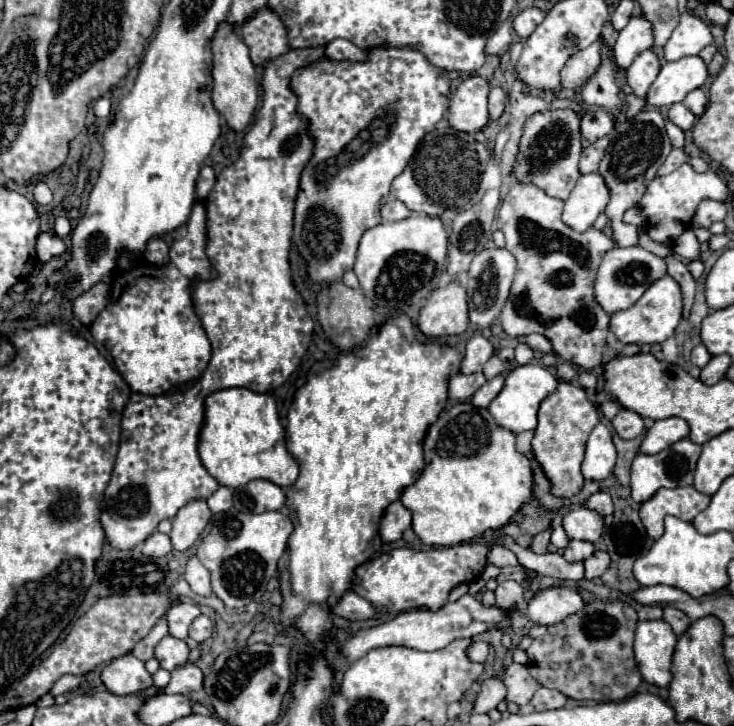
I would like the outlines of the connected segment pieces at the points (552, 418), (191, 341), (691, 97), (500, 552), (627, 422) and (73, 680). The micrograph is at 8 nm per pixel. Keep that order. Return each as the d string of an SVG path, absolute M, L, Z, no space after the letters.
M560 380L558 390L550 394L538 410L538 428L536 436L532 440L532 450L536 460L542 464L548 480L552 482L552 492L562 498L570 498L580 492L582 488L582 474L580 464L584 458L584 446L594 430L594 426L600 422L596 408L586 398L586 392L582 386Z
M196 202L186 226L186 236L172 244L170 262L166 266L142 268L140 260L132 256L120 258L120 274L112 284L114 286L112 298L108 306L92 322L90 332L94 340L104 344L106 350L112 354L116 370L134 392L150 394L150 396L166 394L176 386L182 386L190 380L200 378L208 366L210 342L194 312L194 306L190 300L190 288L188 288L188 282L192 278L210 278L210 262L204 248L206 248L206 210L204 210L204 204Z
M696 88L696 90L692 90L692 92L684 98L682 104L684 104L692 114L700 116L700 114L706 110L706 102L708 102L706 94L704 94L700 88Z
M492 545L490 547L487 556L487 564L492 564L499 568L503 568L505 565L520 565L518 559L516 558L516 555L514 564L513 560L513 554L510 551L508 552L507 548L504 548L501 545Z
M622 408L616 418L612 420L612 426L616 430L616 434L622 440L634 440L636 436L640 436L644 432L644 420L642 416L638 416L636 412L630 412L626 408Z
M68 674L68 676L60 678L50 692L52 692L54 696L58 696L58 694L66 694L66 692L70 692L70 690L76 690L84 678L86 678L86 674L76 674L76 676L74 676L74 674Z

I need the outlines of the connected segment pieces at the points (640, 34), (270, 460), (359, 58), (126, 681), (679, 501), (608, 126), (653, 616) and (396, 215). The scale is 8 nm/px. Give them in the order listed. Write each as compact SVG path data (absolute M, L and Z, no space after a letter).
M640 12L630 18L630 22L618 32L618 40L614 44L614 56L616 64L626 70L632 60L644 52L650 50L654 44L654 28L652 22Z
M224 388L204 400L204 422L198 452L204 468L228 488L248 484L252 478L266 478L278 486L292 486L298 478L298 464L288 454L284 428L278 418L276 402L270 394L248 388Z
M336 38L332 40L328 46L326 46L326 56L330 60L348 60L348 62L366 62L368 54L366 50L354 46L350 40L344 40L344 38Z
M124 654L112 660L102 672L104 686L118 696L138 694L152 686L152 676L134 654Z
M694 486L660 488L650 500L640 506L640 518L648 536L658 540L662 536L664 516L670 514L680 520L692 522L708 504L710 496L698 492Z
M586 108L582 116L582 138L588 142L596 142L598 138L610 134L614 128L612 118L602 108Z
M642 606L638 610L640 620L658 620L662 618L662 606Z
M390 198L384 206L382 206L382 220L384 222L396 222L396 220L404 220L408 218L412 212L396 198Z

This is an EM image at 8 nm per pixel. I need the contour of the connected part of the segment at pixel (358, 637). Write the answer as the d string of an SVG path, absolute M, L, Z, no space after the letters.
M464 594L460 600L448 602L436 612L434 610L410 610L410 612L398 614L396 618L392 618L380 626L360 630L342 646L342 654L348 662L356 662L368 650L380 648L380 646L406 646L406 648L414 648L414 650L440 650L458 638L472 638L472 636L478 636L482 632L488 632L490 628L498 626L504 618L508 618L514 610L516 608L502 610L498 606L484 606L474 596Z

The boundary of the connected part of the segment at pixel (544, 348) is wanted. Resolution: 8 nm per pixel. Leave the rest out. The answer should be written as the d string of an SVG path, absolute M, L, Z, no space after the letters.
M530 334L530 336L524 338L524 342L526 342L532 350L540 350L540 352L544 352L544 354L552 352L552 342L550 342L544 334Z

